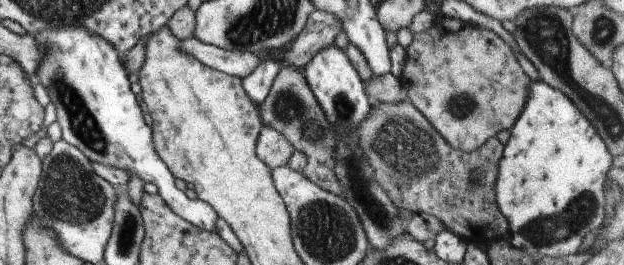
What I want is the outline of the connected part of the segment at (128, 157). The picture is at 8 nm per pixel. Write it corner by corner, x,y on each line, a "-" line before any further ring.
79,25
44,28
33,37
44,56
40,56
32,80
45,89
55,107
61,139
78,148
91,162
134,172
144,183
154,184
157,194
176,216
198,230
216,234
218,214
206,202
198,198
190,200
182,190
178,190
174,178
156,156
150,128
144,123
138,106
137,92
130,87
128,73
117,56
116,48
104,40
104,36
90,34

